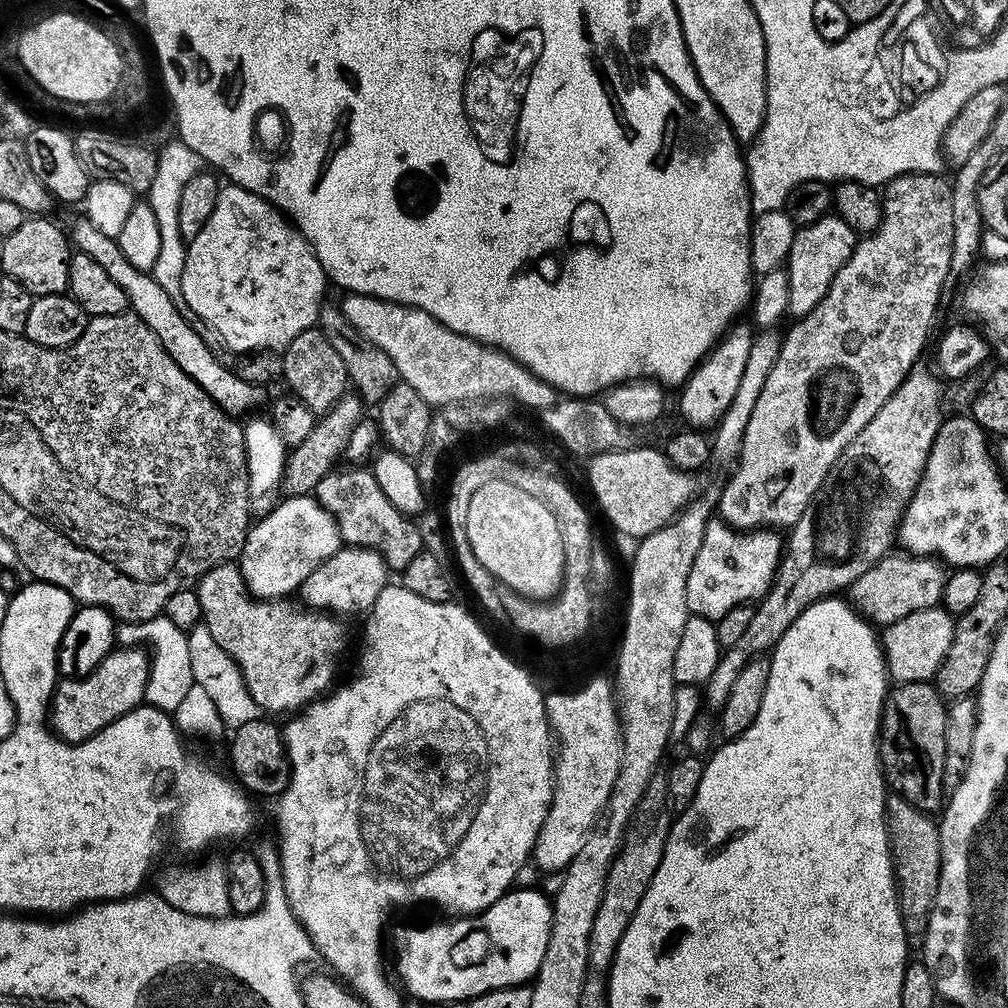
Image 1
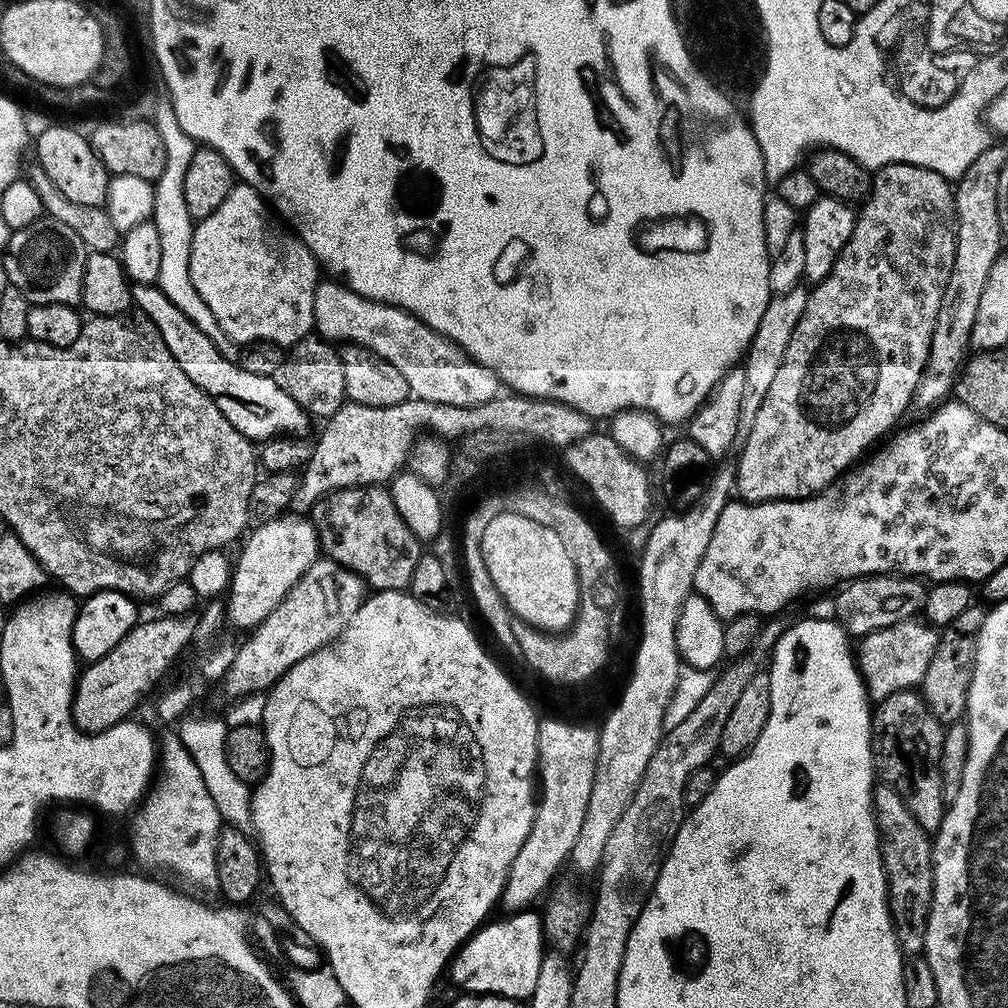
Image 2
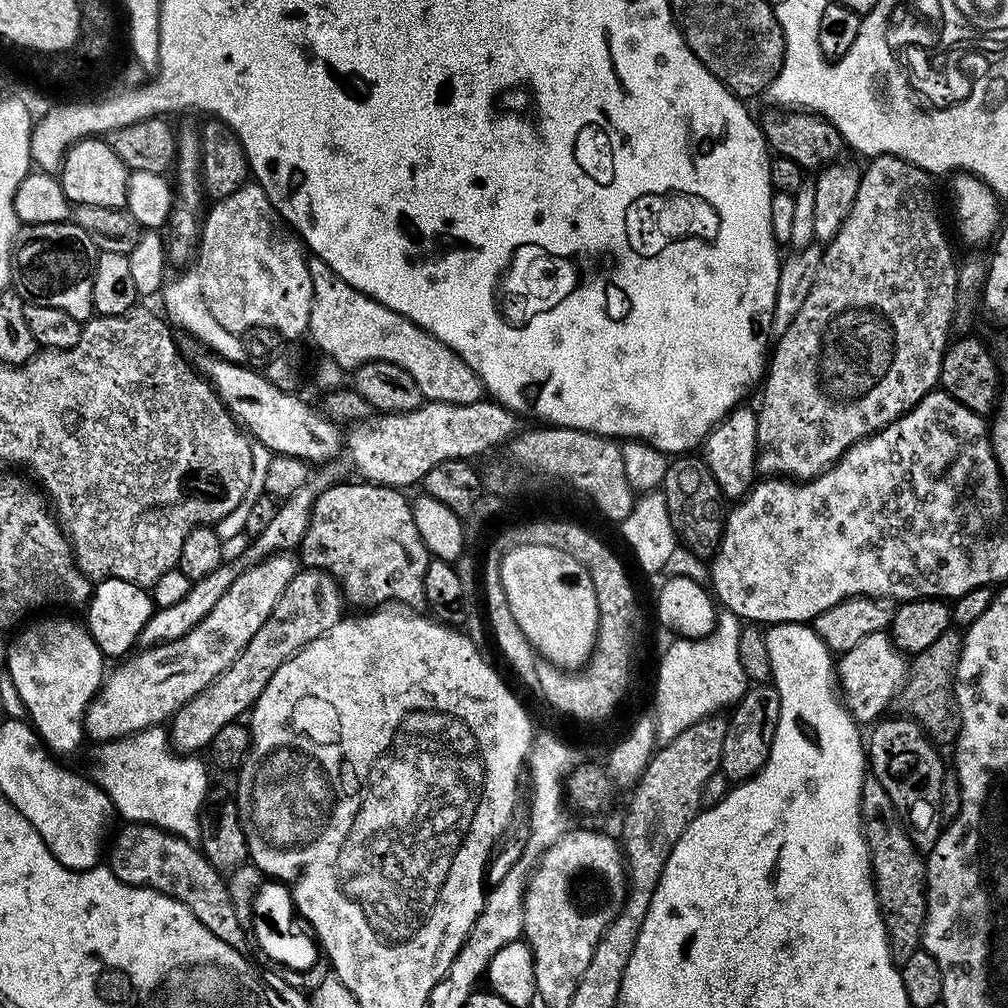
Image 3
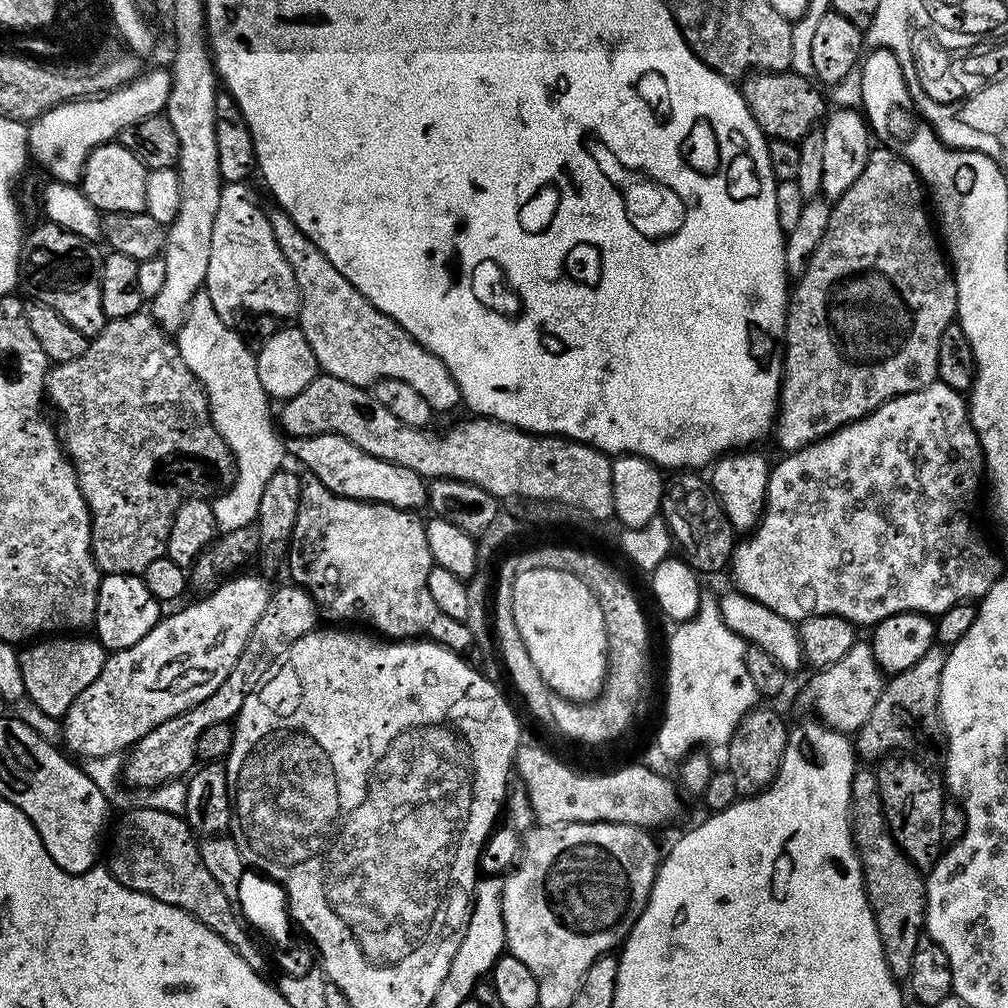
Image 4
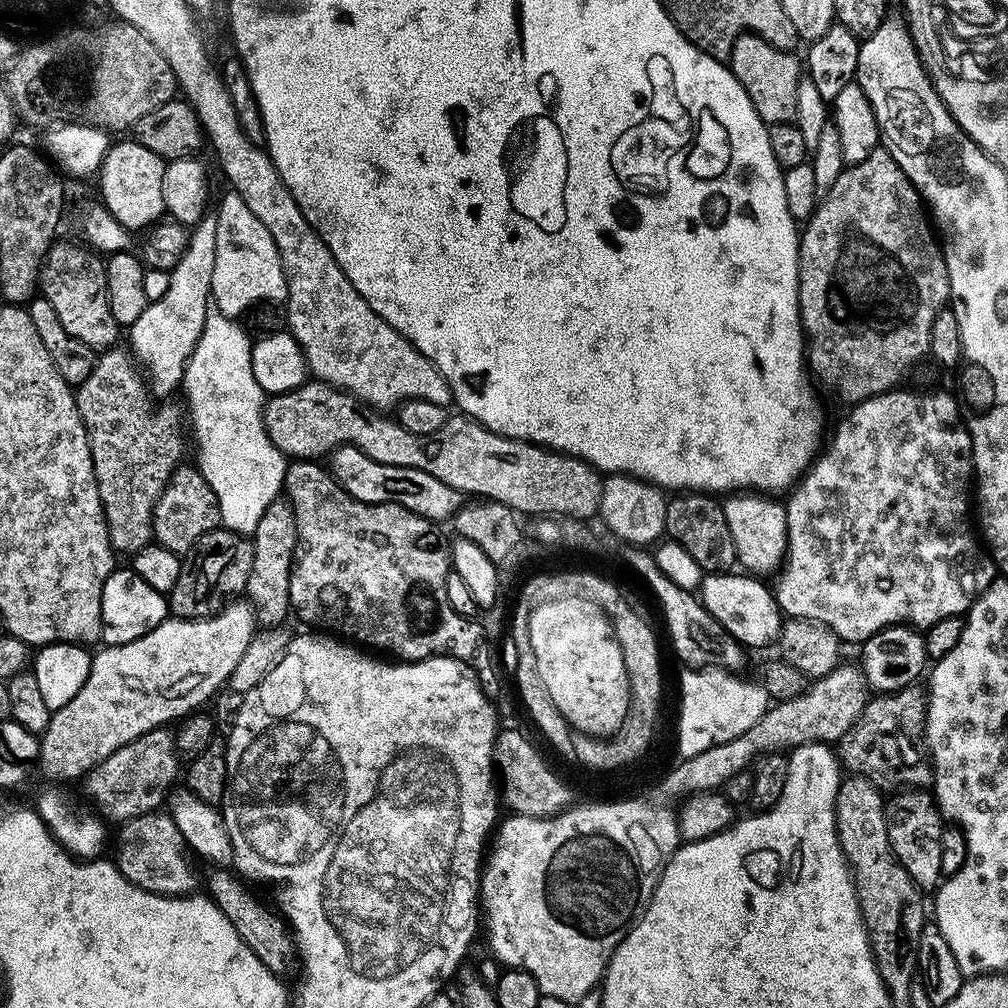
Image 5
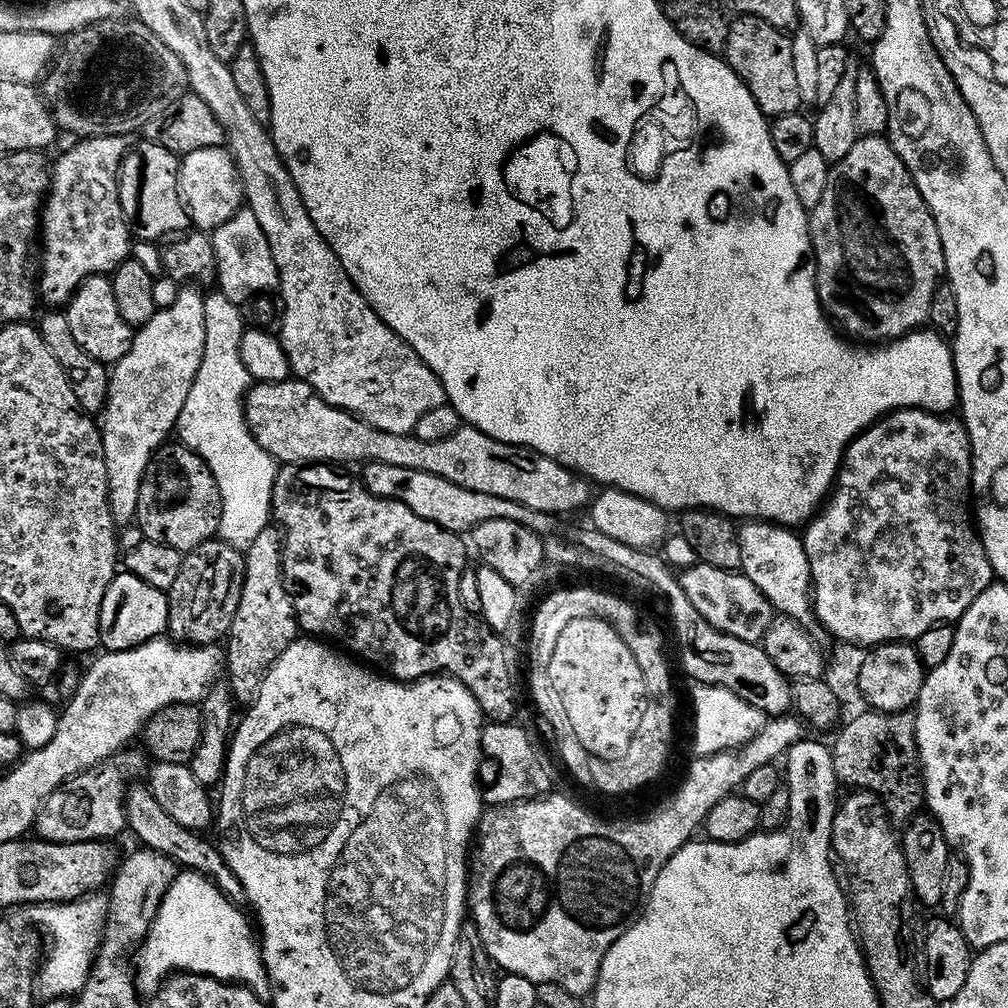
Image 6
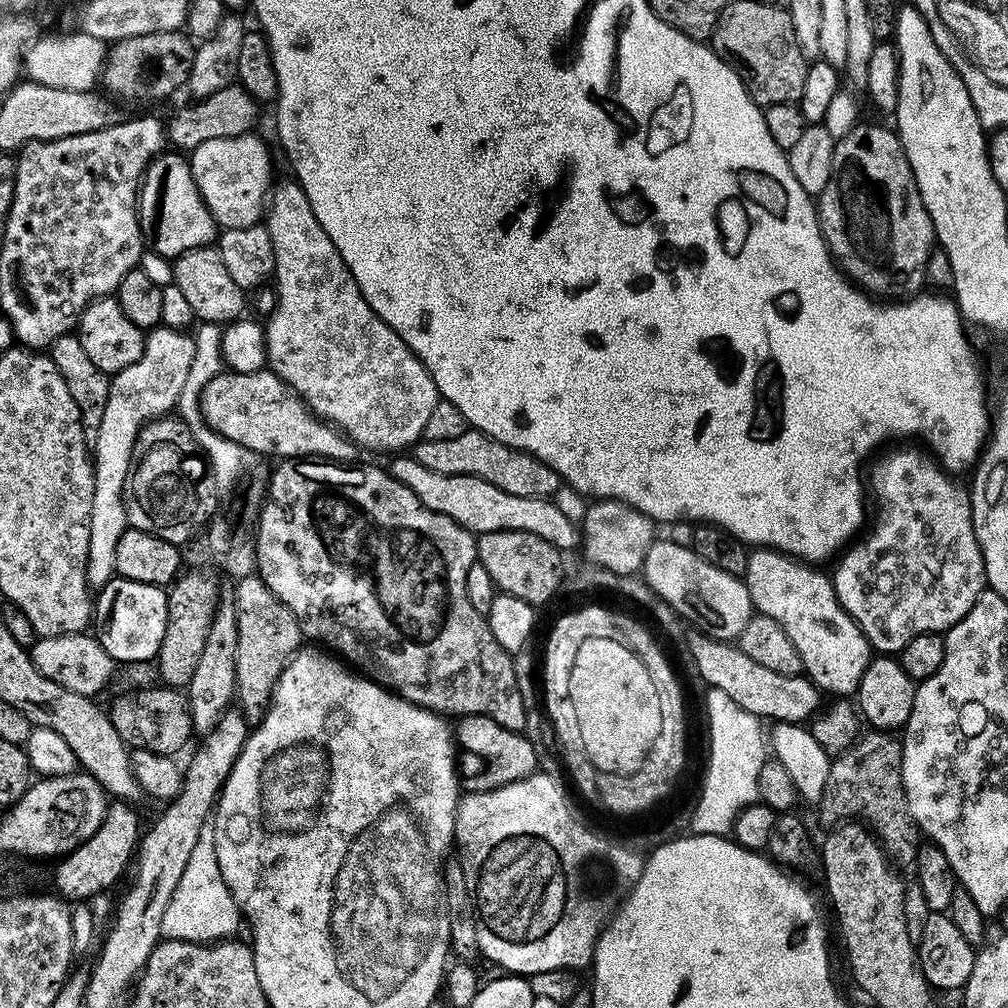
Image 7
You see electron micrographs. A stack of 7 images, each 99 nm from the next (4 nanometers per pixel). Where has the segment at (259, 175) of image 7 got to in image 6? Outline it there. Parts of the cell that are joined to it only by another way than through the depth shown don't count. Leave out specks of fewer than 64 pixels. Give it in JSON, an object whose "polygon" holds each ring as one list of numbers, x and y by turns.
{"polygon":[[227,147,203,148,183,153,180,160,180,171,176,173,176,181,180,187,180,198,185,208,188,209,188,219,197,229,211,230,222,226,222,222,226,222,226,218,230,218,242,206,244,187,240,184,240,175]]}

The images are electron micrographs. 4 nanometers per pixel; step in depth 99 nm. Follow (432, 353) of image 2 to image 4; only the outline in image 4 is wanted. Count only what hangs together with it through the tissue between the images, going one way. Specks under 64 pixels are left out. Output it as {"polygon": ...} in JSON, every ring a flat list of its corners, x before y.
{"polygon":[[272,210,268,212,268,221,274,230,274,238,278,238,278,250,282,250,286,262,290,262,290,270,294,270,294,282,300,291,300,311,298,313,298,326,302,334,306,334,306,342,310,342,310,350,314,350,314,358,319,371,325,376,342,378,342,382,350,382,359,388,371,389,386,380,406,382,406,386,414,386,426,402,430,402,433,413,448,412,455,404,461,403,458,382,454,380,448,367,430,350,426,350,398,322,394,322,382,310,378,310,334,266,330,266,330,258,294,226,294,222,284,212]]}

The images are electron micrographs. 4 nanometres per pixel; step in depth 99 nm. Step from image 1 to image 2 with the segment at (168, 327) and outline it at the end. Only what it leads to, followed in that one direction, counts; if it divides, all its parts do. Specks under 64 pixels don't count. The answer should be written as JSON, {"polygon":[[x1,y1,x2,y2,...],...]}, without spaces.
{"polygon":[[132,284,132,303,155,326,158,334,162,334,166,350,174,354,174,362,182,366,186,378,212,399,214,406,226,414,226,422,230,422,230,426,246,439,263,442,274,436,300,436,307,430,308,413,290,398,290,394,286,394,276,376,250,374,250,370,242,370,237,361,226,358,156,284]]}

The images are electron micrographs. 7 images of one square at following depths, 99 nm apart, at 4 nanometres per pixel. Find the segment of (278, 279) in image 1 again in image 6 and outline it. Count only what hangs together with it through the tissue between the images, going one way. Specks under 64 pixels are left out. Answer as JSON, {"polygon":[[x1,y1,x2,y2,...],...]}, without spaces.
{"polygon":[[241,206,222,226,211,229,212,245,216,255,215,283,226,298,236,304,243,305,259,292,271,292,277,287,276,267,270,254,270,242,266,242,266,234,262,234,262,226,258,226,258,218,246,206]]}

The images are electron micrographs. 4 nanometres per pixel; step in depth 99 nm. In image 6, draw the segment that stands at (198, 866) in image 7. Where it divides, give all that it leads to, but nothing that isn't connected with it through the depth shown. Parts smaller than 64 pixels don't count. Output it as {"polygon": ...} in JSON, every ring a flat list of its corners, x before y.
{"polygon":[[177,871,176,879,166,890,156,911,156,917,152,919,150,930,145,934,135,953,137,956,134,979,139,991,151,994,160,987,169,973,173,970,183,970,197,972,199,976,215,976,218,980,239,982,251,988,257,996,267,997,270,992,268,972,264,968,264,959,260,957,260,946,254,935,253,925,251,928,247,918,236,908,239,907,224,896,222,890,218,890,216,883,207,876,203,876,200,872]]}

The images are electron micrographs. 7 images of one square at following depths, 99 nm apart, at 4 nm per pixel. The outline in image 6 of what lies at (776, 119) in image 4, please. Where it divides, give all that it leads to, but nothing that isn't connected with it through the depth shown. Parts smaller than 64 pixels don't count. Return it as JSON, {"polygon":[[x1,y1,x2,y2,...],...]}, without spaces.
{"polygon":[[740,16,730,26,722,56,746,90,750,90,765,117,790,114,801,107,798,81,794,75,792,36,785,29,770,26,770,22,757,16]]}

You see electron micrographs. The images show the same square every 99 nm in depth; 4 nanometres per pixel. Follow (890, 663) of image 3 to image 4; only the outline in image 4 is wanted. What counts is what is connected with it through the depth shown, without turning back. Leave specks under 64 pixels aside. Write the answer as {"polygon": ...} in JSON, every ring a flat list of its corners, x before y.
{"polygon":[[868,642,850,646,846,658,838,658,838,662,813,671,811,675,804,688,805,702,816,708,820,715,817,716,819,723,845,734,860,731,866,718,870,718,870,710,874,710,874,702,878,702,886,683,885,673,881,672,872,645]]}

